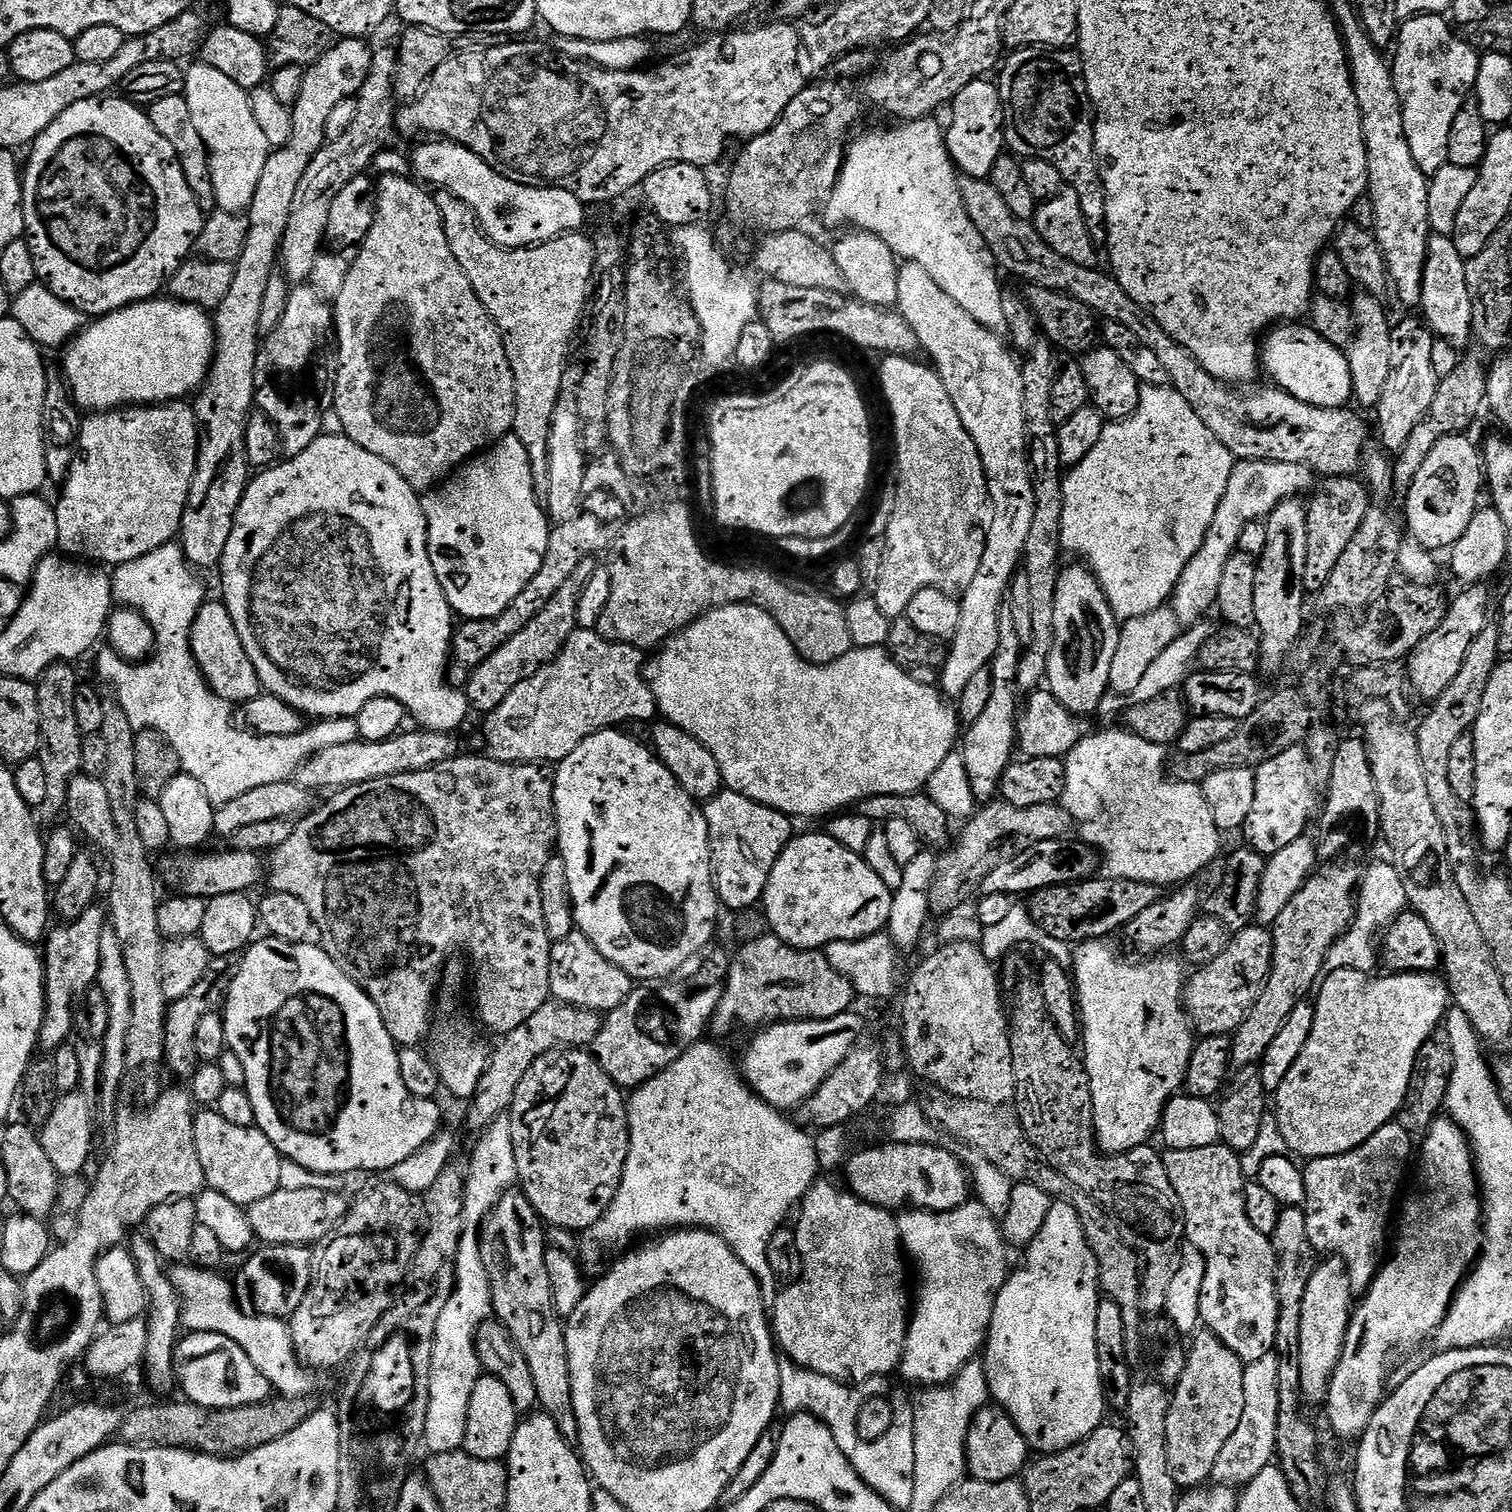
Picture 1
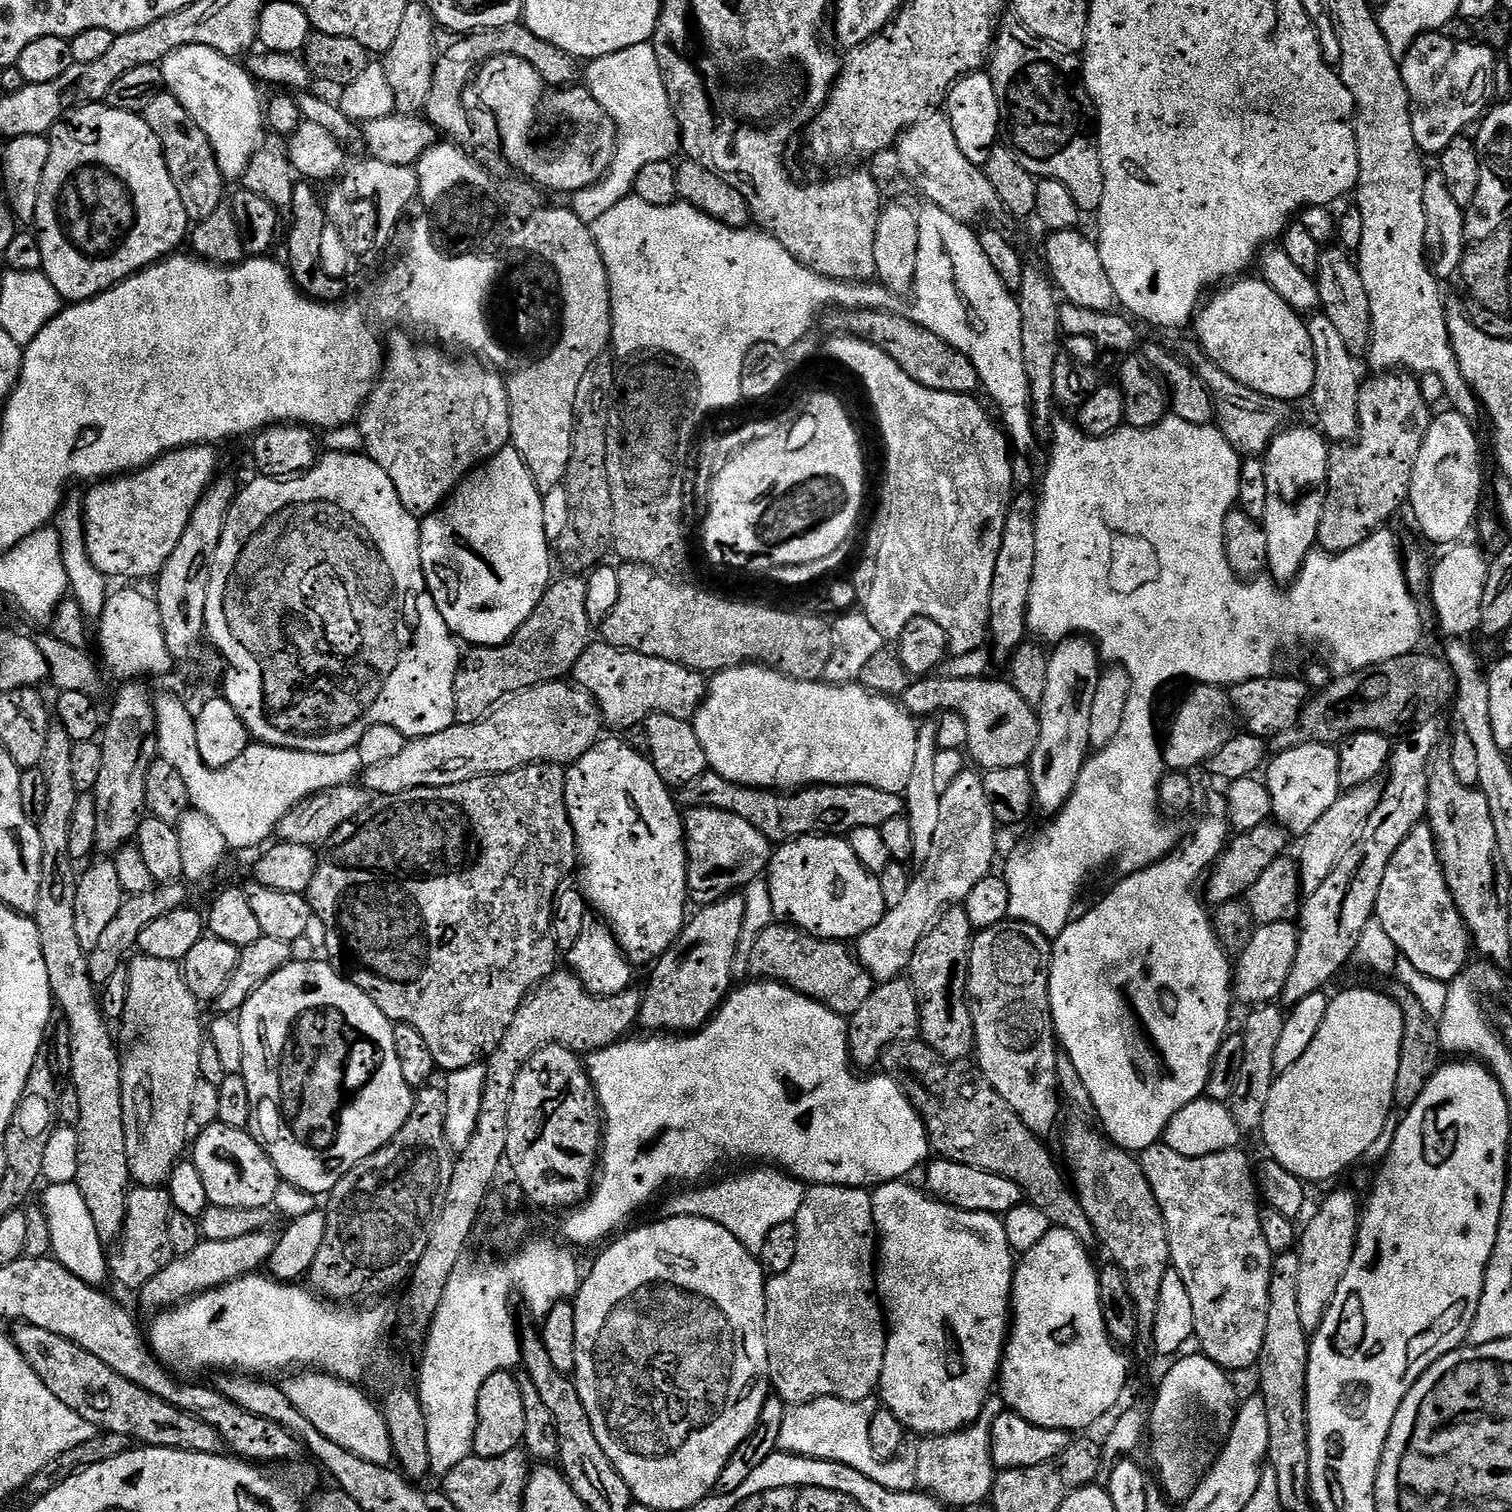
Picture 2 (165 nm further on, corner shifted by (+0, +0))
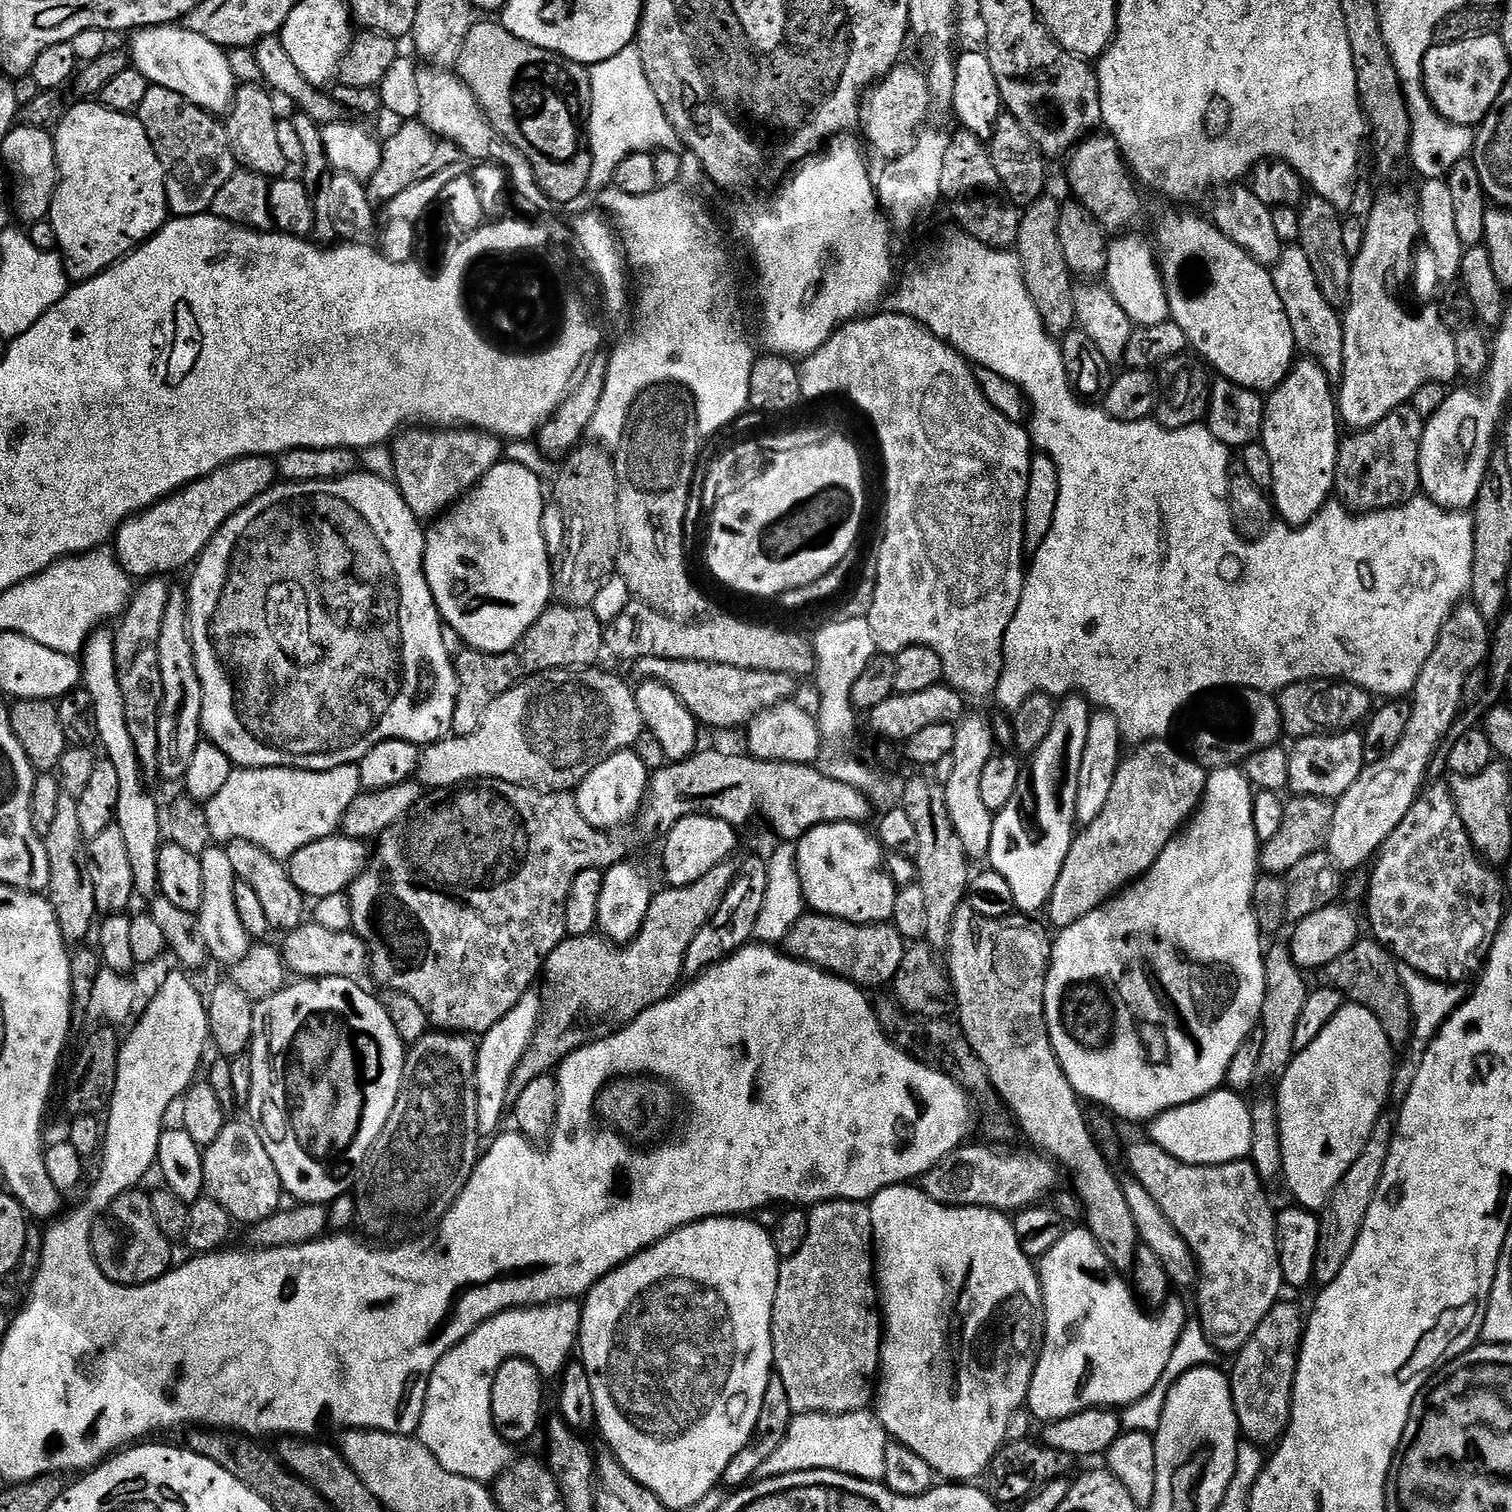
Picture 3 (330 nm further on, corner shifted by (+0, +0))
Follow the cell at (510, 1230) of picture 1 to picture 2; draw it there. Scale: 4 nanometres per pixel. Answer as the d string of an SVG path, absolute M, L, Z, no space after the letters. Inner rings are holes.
M532 1332L523 1333L520 1359L523 1371L534 1382L534 1386L538 1386L542 1402L550 1409L552 1424L558 1430L558 1442L561 1444L558 1467L570 1482L570 1486L576 1485L576 1480L580 1480L580 1476L600 1476L604 1484L612 1484L612 1480L616 1480L618 1470L610 1462L610 1458L606 1458L606 1450L602 1450L602 1445L594 1435L594 1426L590 1426L590 1414L586 1414L586 1406L578 1394L575 1379L554 1366L550 1354L546 1352L543 1339L537 1333L536 1336Z

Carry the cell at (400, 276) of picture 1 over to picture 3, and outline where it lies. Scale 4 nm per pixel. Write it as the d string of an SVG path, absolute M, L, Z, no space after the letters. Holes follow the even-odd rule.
M479 430L401 431L390 448L396 467L394 483L416 519L431 522L447 512L460 497L467 496L495 464L501 463L500 447L499 439Z

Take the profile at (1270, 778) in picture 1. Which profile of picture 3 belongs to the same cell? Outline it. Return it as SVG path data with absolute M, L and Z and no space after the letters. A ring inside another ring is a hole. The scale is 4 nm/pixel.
M1359 731L1301 736L1293 744L1288 758L1288 788L1296 796L1339 798L1365 771L1364 741Z

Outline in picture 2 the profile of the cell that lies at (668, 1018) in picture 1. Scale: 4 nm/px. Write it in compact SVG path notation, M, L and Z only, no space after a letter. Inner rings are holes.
M733 894L724 896L713 904L703 905L697 911L700 913L697 916L695 913L685 923L675 944L655 961L651 969L652 977L649 978L648 985L642 988L641 1025L652 1028L648 1030L656 1034L691 1034L703 1028L720 1011L720 1005L728 999L734 988L732 967L736 964L736 951L740 948L740 939L744 936L744 919L748 916L748 904L742 897L743 895Z

